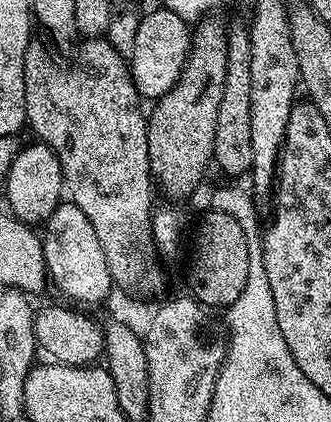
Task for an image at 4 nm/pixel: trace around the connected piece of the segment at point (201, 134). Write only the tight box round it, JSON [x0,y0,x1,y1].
[147,17,227,200]

